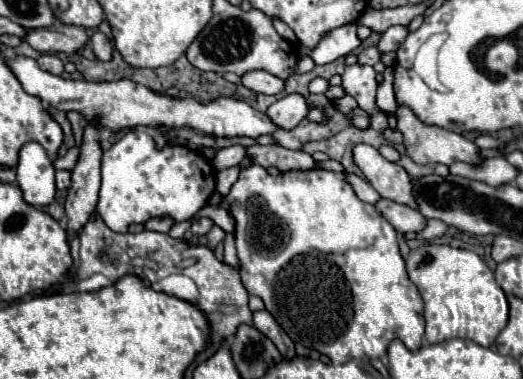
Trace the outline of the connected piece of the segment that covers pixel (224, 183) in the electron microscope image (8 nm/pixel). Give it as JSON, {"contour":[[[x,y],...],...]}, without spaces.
{"contour":[[[234,166],[234,168],[220,170],[220,172],[216,174],[216,190],[218,190],[222,196],[228,194],[228,190],[232,188],[232,184],[234,184],[236,178],[238,178],[238,172],[240,172],[240,166]]]}

